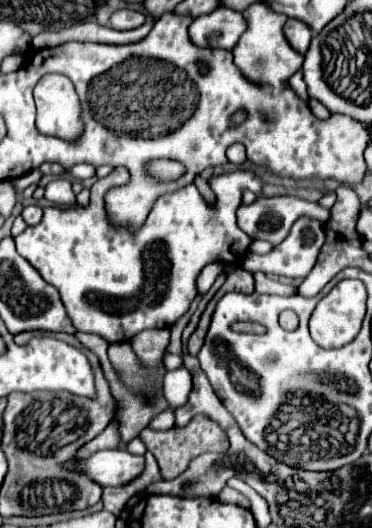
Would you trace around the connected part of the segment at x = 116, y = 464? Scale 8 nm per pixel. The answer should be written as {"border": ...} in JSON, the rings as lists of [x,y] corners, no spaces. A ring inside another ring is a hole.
{"border":[[[102,450],[84,460],[68,462],[66,468],[86,472],[94,482],[102,486],[124,486],[130,484],[144,472],[144,456],[130,454],[128,450]]]}

